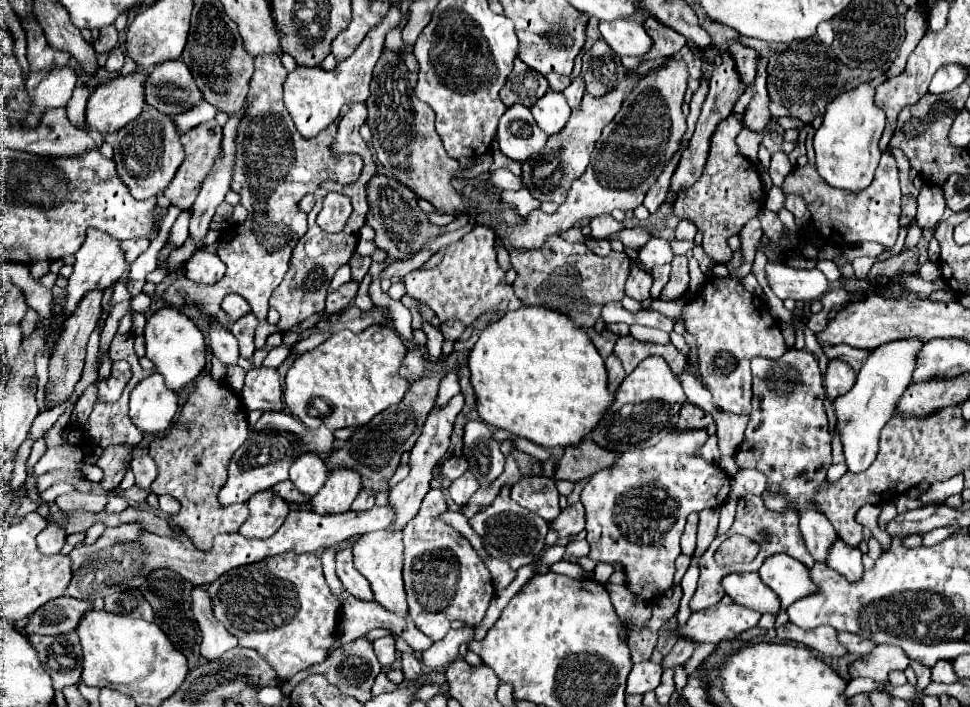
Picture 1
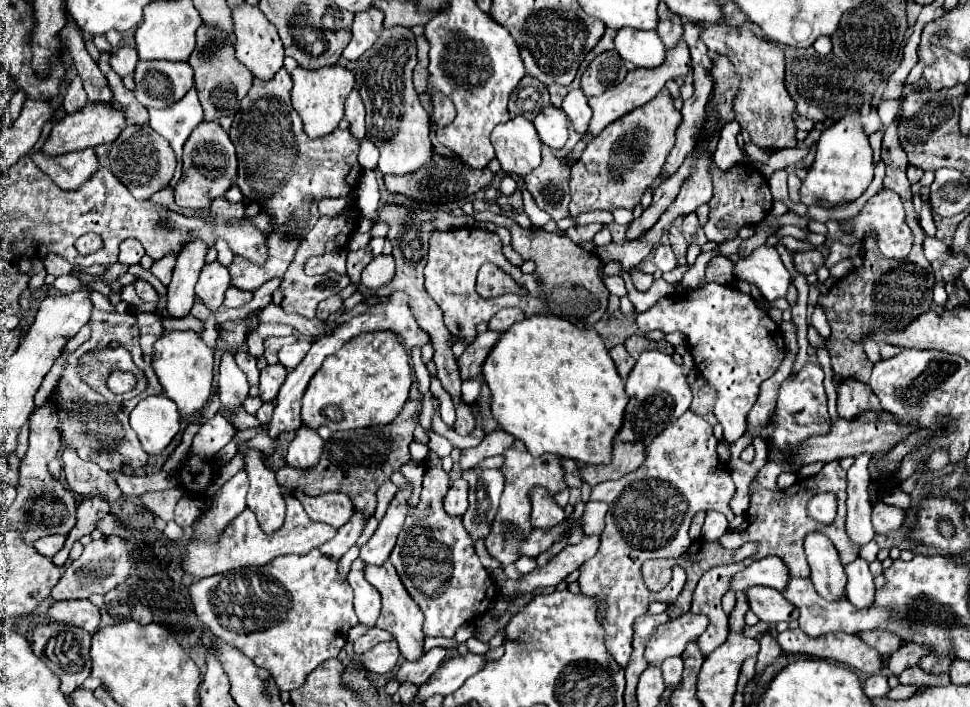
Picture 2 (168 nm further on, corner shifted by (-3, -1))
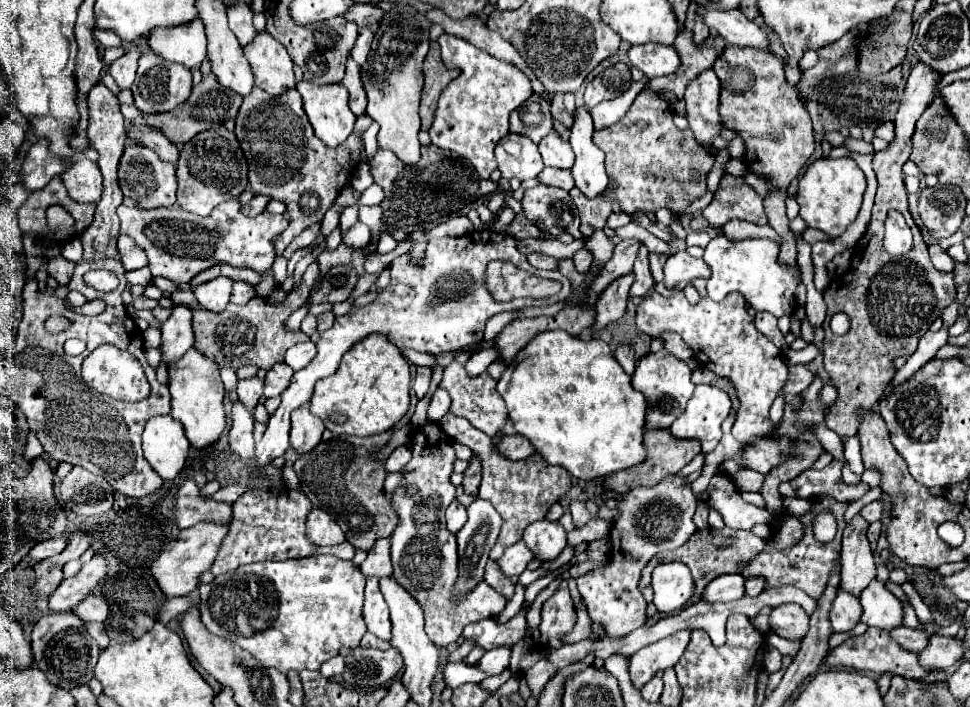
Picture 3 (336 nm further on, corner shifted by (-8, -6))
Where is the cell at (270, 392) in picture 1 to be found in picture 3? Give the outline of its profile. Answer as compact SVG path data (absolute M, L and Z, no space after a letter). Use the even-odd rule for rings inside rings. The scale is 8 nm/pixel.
M284 362L274 364L274 366L268 370L266 380L264 380L264 396L266 396L266 398L280 396L280 394L284 392L284 388L290 384L292 374L294 374L294 370L292 370L288 364L284 364Z

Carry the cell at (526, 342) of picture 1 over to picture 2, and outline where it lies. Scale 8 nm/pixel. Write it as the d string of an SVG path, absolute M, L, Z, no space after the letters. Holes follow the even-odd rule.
M531 315L525 317L523 321L513 323L507 331L503 331L497 339L497 343L493 345L493 349L489 351L485 363L483 363L483 379L491 389L491 415L493 419L501 425L503 431L511 433L513 437L521 439L527 449L531 451L531 455L543 455L543 453L553 453L559 457L571 457L577 463L589 463L589 465L601 465L601 463L609 463L611 459L611 443L613 443L613 435L617 431L617 427L621 427L621 419L623 419L623 411L625 405L629 401L629 397L625 395L625 387L623 381L615 369L613 359L609 357L603 339L597 335L597 331L593 329L577 329L573 323L555 317L555 315Z

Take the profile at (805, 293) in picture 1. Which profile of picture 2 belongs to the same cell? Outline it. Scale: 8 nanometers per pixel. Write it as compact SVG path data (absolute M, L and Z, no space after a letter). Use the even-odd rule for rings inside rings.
M763 245L755 249L747 259L735 263L735 275L757 285L767 301L787 295L791 287L791 275L785 269L775 247Z

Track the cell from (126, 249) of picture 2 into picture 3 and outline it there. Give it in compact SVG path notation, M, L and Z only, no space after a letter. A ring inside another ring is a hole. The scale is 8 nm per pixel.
M118 236L118 250L122 256L122 266L126 270L138 270L148 266L144 250L130 236Z

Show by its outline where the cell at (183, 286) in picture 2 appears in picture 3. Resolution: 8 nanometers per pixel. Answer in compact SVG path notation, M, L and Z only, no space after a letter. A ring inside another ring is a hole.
M176 306L172 316L160 328L162 330L160 352L162 352L162 362L166 364L166 368L178 362L182 354L190 350L194 344L194 332L192 332L190 318L192 318L192 312L188 308Z

